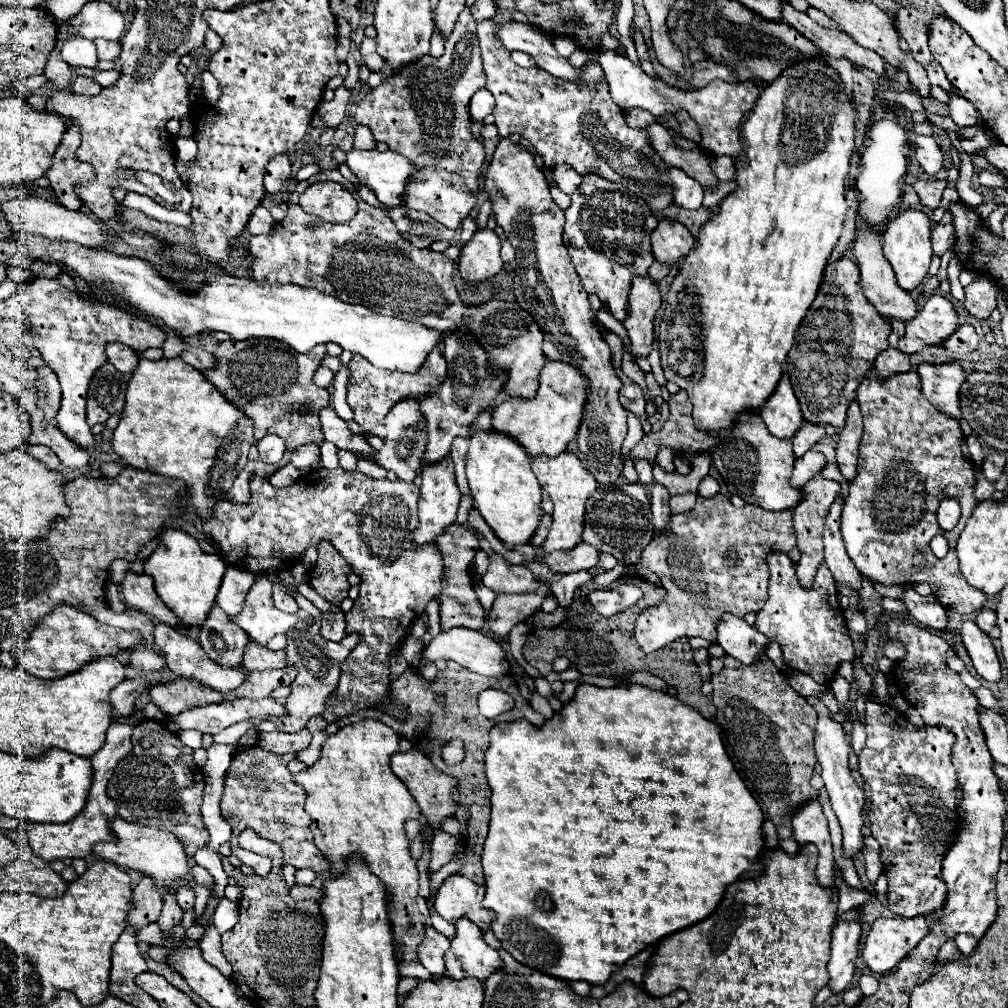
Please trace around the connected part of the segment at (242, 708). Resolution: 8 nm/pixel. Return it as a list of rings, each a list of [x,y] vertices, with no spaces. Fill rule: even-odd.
[[[238,698],[232,702],[220,702],[220,704],[208,704],[198,706],[188,712],[182,712],[180,716],[170,716],[178,728],[194,728],[204,734],[218,734],[220,730],[232,726],[234,722],[260,718],[260,716],[286,716],[286,708],[276,704],[274,698],[262,698],[262,700],[248,700]]]

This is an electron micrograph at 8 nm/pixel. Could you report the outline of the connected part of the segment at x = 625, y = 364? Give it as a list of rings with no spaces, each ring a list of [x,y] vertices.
[[[624,352],[624,360],[622,360],[622,372],[634,382],[634,384],[638,384],[640,388],[642,388],[642,392],[644,392],[644,398],[646,398],[646,402],[650,402],[650,396],[648,396],[648,390],[646,390],[646,380],[644,380],[644,372],[636,366],[636,364],[632,364],[632,360],[630,360],[630,354],[628,352]]]

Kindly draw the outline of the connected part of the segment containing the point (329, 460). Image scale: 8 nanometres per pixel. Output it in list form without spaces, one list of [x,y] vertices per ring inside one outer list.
[[[322,442],[320,444],[320,448],[322,448],[322,466],[326,466],[326,468],[336,468],[338,466],[338,446],[336,444],[332,444],[332,442]]]

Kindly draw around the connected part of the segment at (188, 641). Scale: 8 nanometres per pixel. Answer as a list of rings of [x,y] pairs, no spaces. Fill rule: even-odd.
[[[156,622],[156,628],[154,628],[154,650],[164,654],[166,668],[170,668],[176,676],[184,676],[184,678],[196,680],[196,682],[200,682],[200,684],[204,684],[208,688],[218,690],[218,692],[234,690],[246,680],[242,668],[222,668],[222,666],[218,666],[216,662],[212,662],[206,656],[206,652],[200,648],[200,644],[194,638],[190,638],[184,632],[180,632],[180,630],[172,628],[172,626],[166,626],[162,622]]]

